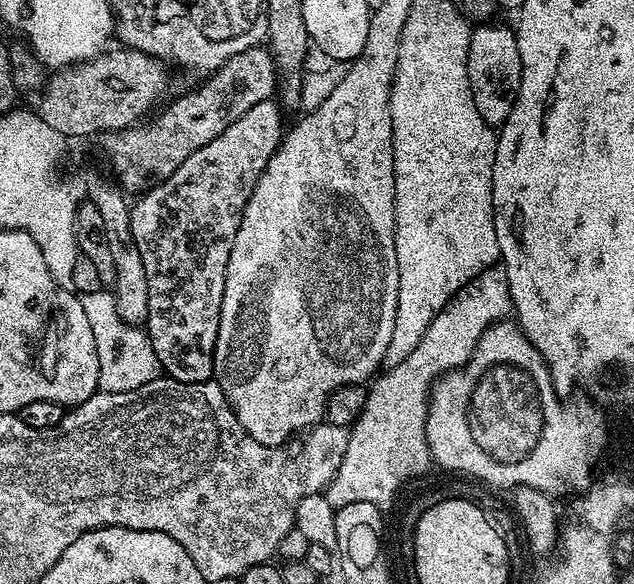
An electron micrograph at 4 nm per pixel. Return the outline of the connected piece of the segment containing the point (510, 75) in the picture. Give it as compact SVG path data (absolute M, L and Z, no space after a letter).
M480 24L472 31L468 53L468 75L474 108L487 126L499 128L510 116L522 80L522 60L518 56L515 29L497 24Z

